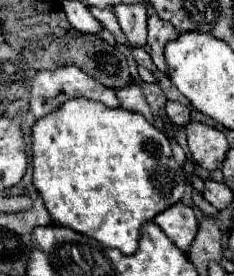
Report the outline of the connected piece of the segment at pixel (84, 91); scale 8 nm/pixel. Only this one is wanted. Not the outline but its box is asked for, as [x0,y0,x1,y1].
[31,66,119,118]

